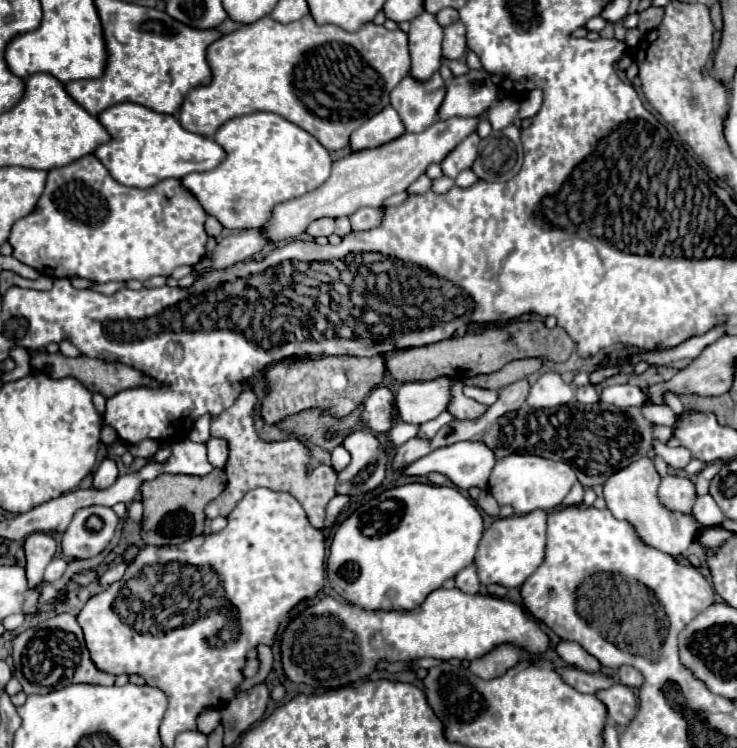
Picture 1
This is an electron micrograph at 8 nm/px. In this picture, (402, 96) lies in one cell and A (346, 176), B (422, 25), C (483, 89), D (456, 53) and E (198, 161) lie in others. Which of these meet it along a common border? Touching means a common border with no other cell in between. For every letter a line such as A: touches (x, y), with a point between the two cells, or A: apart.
A: touches (422, 130)
B: touches (422, 81)
C: touches (441, 102)
D: apart
E: apart

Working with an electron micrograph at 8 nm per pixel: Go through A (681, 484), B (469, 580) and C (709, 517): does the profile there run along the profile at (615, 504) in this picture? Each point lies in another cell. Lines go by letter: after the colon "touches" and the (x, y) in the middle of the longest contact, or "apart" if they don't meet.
A: touches (665, 505)
B: apart
C: touches (695, 517)

